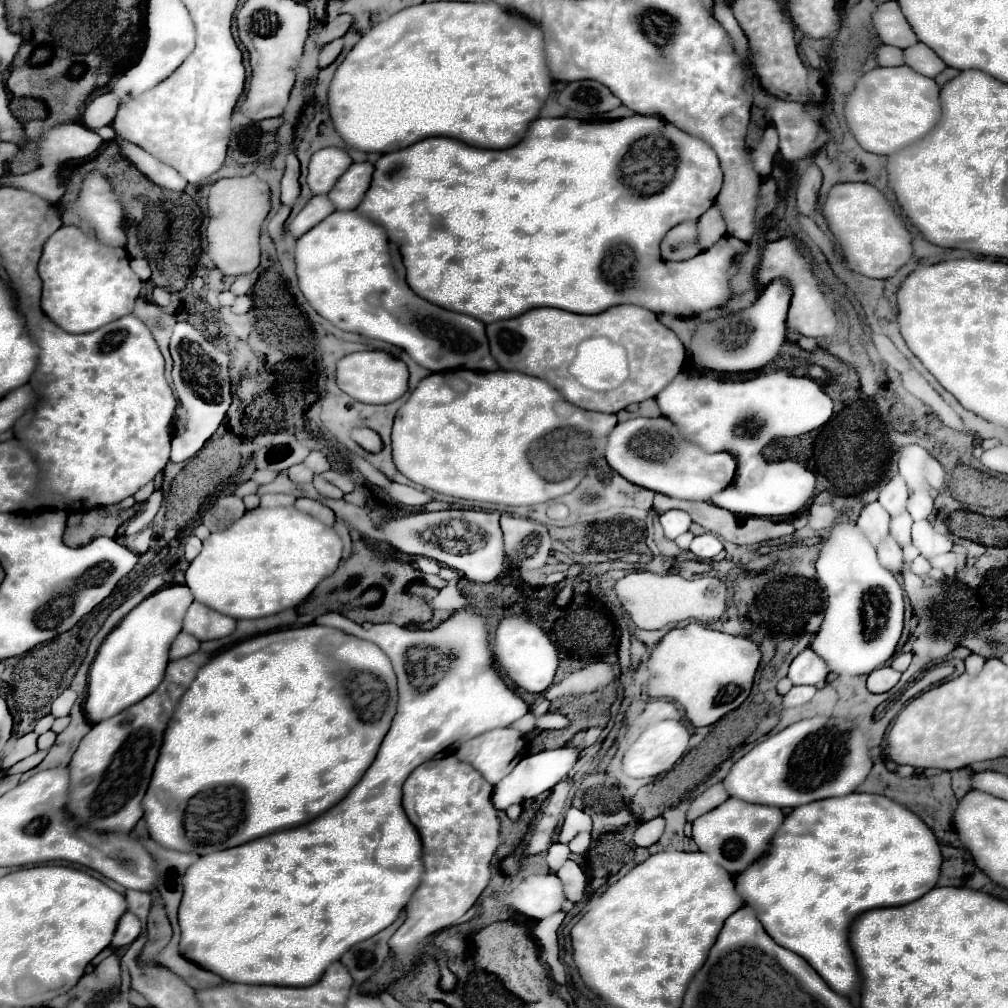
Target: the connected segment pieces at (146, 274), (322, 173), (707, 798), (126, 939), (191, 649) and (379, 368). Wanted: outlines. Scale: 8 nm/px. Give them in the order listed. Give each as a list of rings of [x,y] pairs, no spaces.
[[[132,259],[132,269],[134,269],[134,273],[136,273],[142,281],[150,279],[150,267],[148,267],[148,261],[146,261],[146,259]]]
[[[326,147],[312,155],[308,165],[308,187],[314,195],[326,195],[338,177],[350,167],[352,159],[344,149]]]
[[[716,783],[716,785],[712,785],[712,787],[708,787],[700,797],[696,797],[696,799],[692,801],[692,805],[690,805],[688,813],[686,813],[686,821],[692,823],[692,821],[698,819],[700,815],[704,815],[704,813],[716,809],[718,805],[722,805],[726,799],[728,799],[728,795],[726,795],[722,783]]]
[[[126,911],[126,913],[122,915],[122,919],[118,921],[118,927],[116,927],[116,933],[114,933],[112,941],[110,941],[110,947],[120,949],[120,947],[130,945],[130,943],[140,935],[140,931],[142,931],[140,919],[138,919],[134,913]]]
[[[180,633],[180,635],[172,641],[168,657],[170,657],[170,661],[176,661],[176,659],[182,659],[182,657],[188,657],[188,655],[196,653],[198,647],[200,647],[200,643],[198,643],[196,637],[190,637],[188,633]]]
[[[358,351],[336,363],[336,385],[360,403],[392,403],[408,391],[408,367],[384,351]]]

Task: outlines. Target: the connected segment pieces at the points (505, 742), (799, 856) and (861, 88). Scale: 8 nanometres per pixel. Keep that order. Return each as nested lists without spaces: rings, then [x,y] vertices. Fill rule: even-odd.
[[[512,727],[482,733],[466,741],[456,751],[456,757],[478,769],[490,785],[496,785],[502,777],[506,777],[524,755],[526,755],[524,733]]]
[[[850,793],[800,805],[786,815],[768,853],[754,861],[750,869],[736,875],[734,883],[738,895],[756,911],[758,921],[762,921],[766,933],[774,937],[778,945],[804,957],[836,993],[848,995],[860,983],[854,955],[848,945],[850,923],[862,911],[906,905],[920,899],[934,889],[940,875],[940,863],[942,855],[934,833],[910,809],[884,795]]]
[[[906,65],[876,67],[858,79],[854,91],[844,103],[844,117],[854,139],[864,151],[890,155],[922,139],[938,123],[938,93],[940,87],[934,83],[934,79],[924,77]]]

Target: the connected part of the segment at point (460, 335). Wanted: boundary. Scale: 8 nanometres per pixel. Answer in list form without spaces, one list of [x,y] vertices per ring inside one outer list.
[[[334,211],[330,217],[320,221],[308,233],[304,233],[294,247],[294,261],[296,261],[296,277],[298,287],[312,309],[336,325],[342,331],[358,333],[370,339],[386,341],[404,349],[418,365],[430,371],[450,371],[450,369],[472,369],[472,371],[494,371],[500,369],[494,357],[490,355],[486,333],[482,321],[446,311],[434,303],[424,301],[416,293],[410,293],[410,287],[400,283],[396,271],[390,263],[388,253],[388,239],[380,225],[370,221],[368,217],[358,215],[356,211]]]

